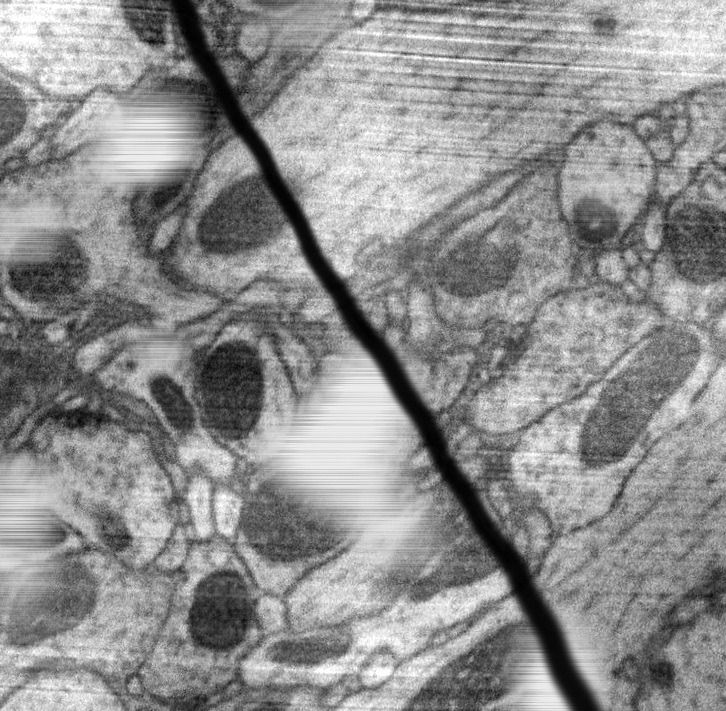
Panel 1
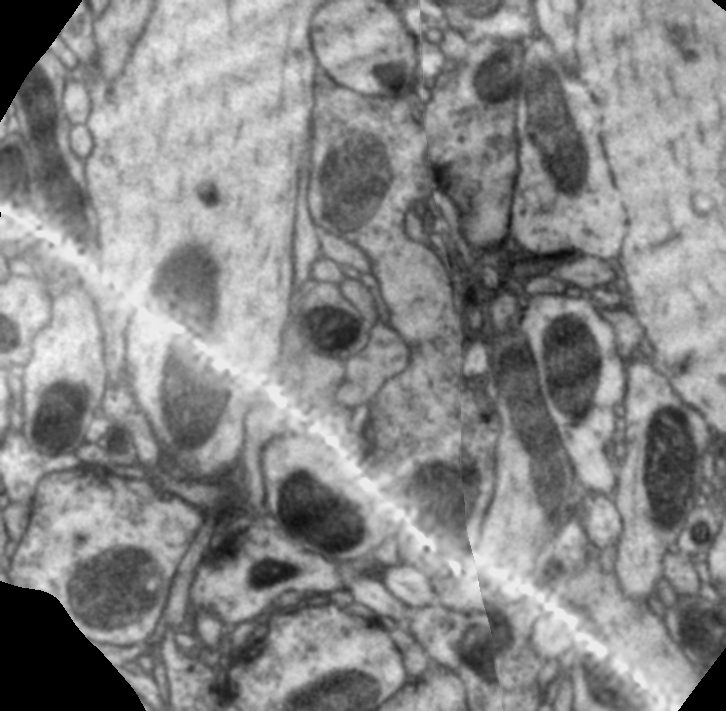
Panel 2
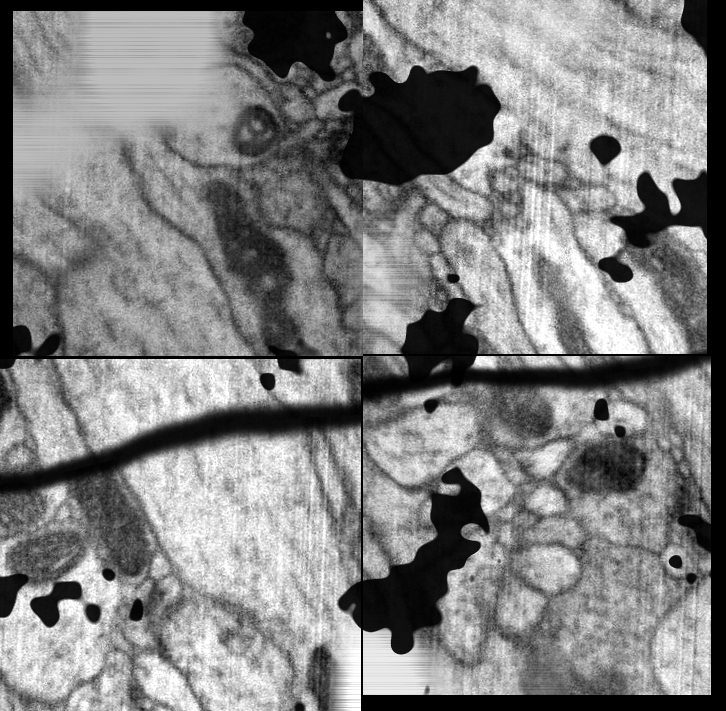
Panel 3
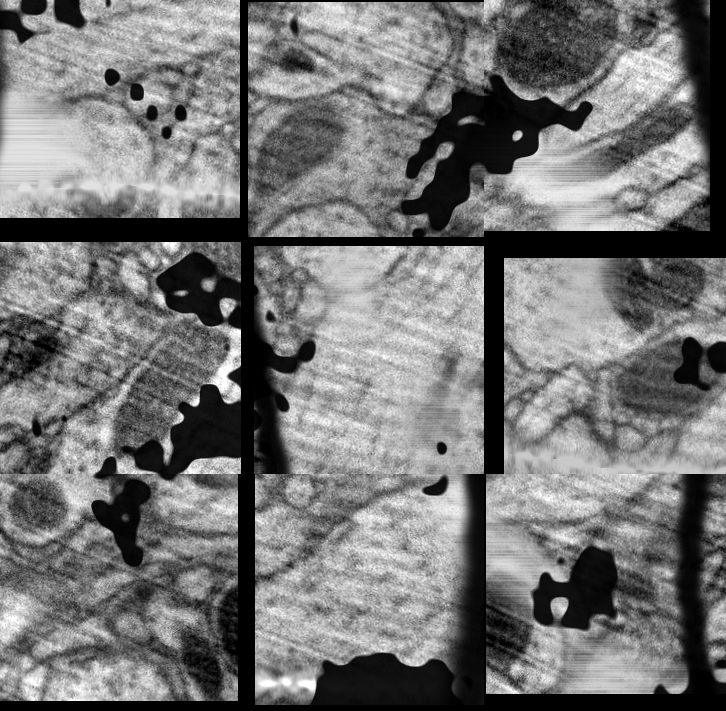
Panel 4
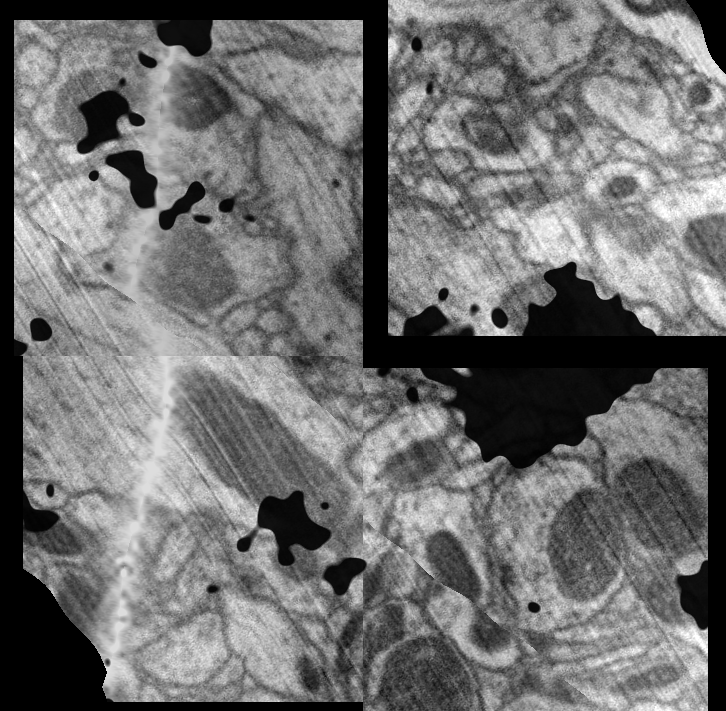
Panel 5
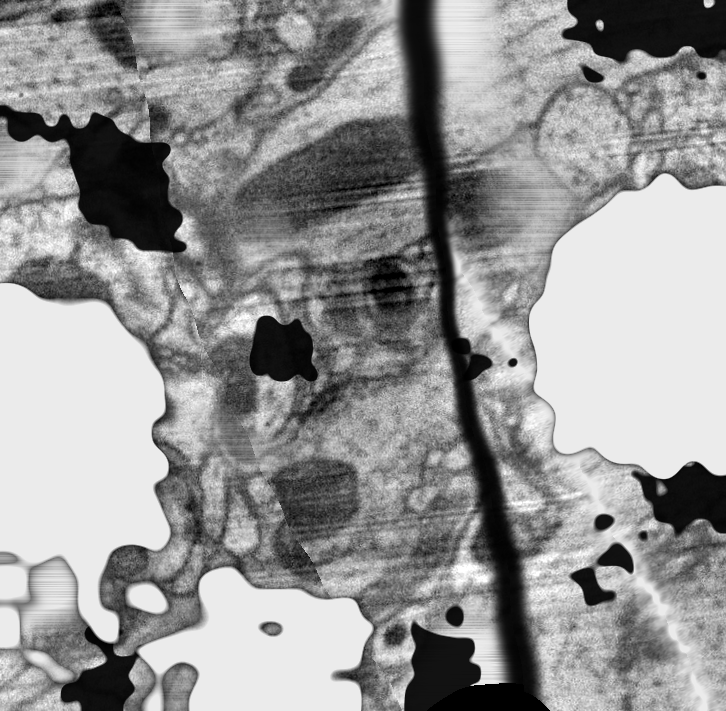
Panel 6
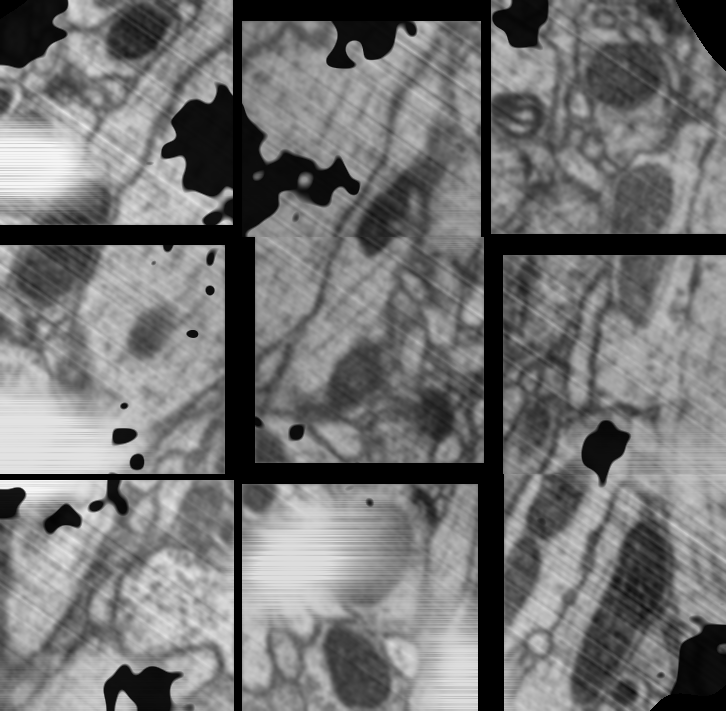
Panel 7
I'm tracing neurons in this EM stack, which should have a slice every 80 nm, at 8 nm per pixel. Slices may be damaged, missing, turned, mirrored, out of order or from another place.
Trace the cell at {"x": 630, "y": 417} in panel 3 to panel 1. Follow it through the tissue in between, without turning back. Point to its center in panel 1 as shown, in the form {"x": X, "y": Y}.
{"x": 270, "y": 612}

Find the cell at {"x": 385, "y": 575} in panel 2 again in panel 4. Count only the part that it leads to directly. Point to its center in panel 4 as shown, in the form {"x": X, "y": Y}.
{"x": 484, "y": 42}

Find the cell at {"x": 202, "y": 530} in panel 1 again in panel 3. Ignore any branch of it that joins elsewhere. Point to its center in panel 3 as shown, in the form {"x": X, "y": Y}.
{"x": 543, "y": 498}

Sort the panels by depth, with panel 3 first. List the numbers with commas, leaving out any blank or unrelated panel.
3, 7, 4, 1, 2, 6, 5

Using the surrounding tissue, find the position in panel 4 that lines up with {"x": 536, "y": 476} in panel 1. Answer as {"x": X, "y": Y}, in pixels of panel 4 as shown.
{"x": 71, "y": 469}

